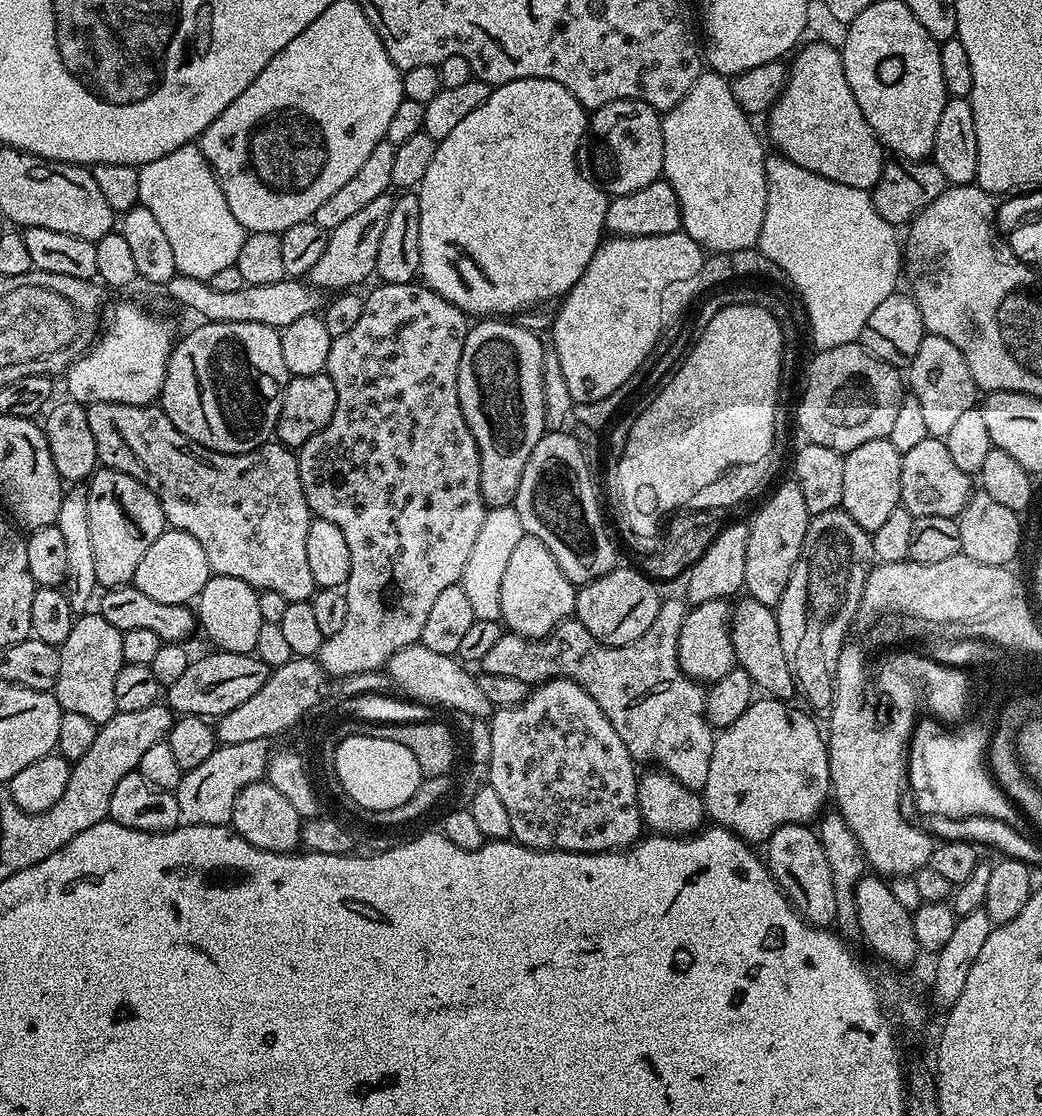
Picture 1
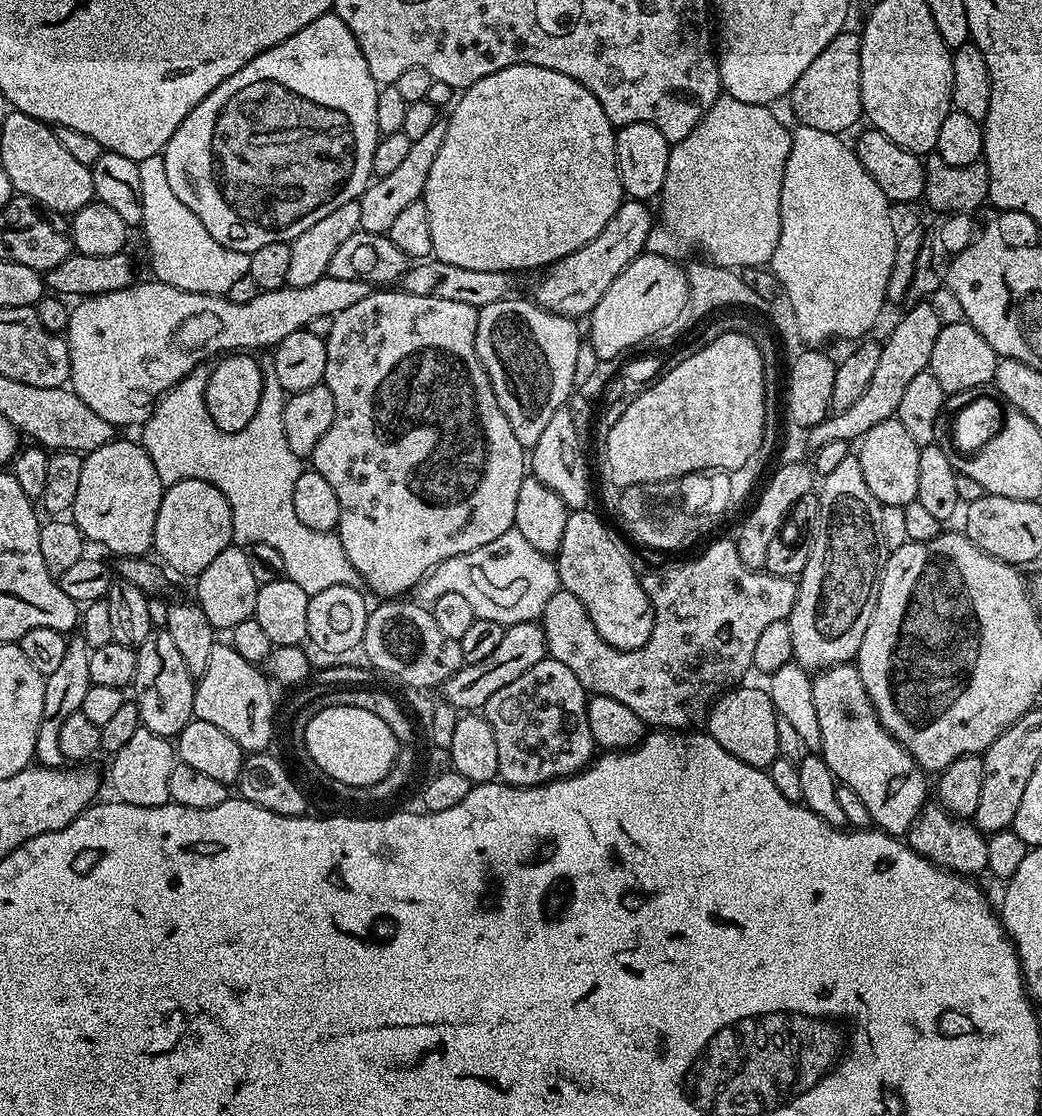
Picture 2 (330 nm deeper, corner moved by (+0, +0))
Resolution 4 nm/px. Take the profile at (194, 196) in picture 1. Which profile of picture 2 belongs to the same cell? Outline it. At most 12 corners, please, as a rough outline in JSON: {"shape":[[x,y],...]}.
{"shape":[[138,163],[152,273],[184,292],[224,296],[250,255],[202,226],[166,179]]}

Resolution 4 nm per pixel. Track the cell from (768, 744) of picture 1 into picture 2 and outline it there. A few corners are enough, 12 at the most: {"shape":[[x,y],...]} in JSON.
{"shape":[[733,687],[706,731],[734,758],[767,770],[781,725],[763,687]]}

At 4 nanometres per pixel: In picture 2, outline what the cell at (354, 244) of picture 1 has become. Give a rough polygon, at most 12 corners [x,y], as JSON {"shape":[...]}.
{"shape":[[447,119],[412,142],[406,159],[360,196],[361,229],[387,233],[421,199]]}

